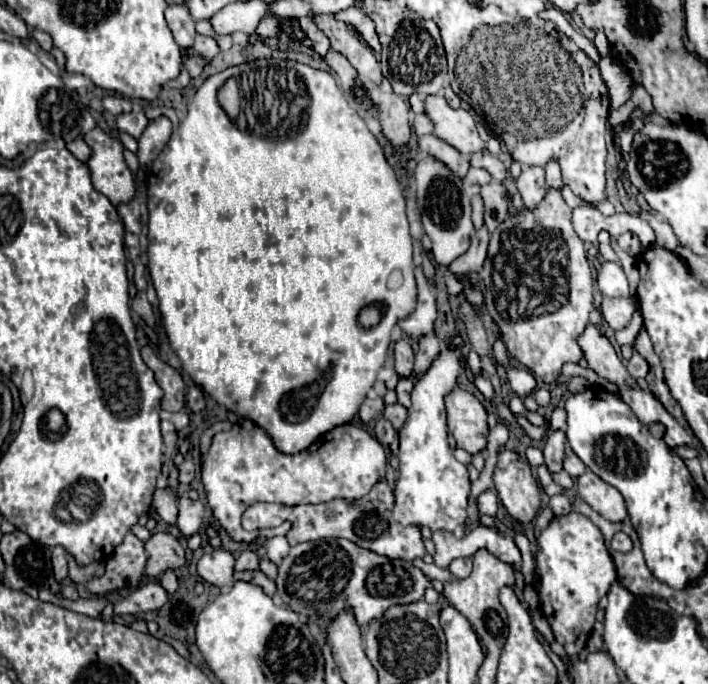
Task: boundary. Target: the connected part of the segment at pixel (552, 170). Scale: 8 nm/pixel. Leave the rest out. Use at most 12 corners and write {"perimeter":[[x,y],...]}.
{"perimeter":[[556,161],[546,163],[546,185],[562,189],[560,167]]}

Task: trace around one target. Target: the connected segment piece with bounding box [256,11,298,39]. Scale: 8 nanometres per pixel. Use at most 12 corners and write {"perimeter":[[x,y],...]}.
{"perimeter":[[268,11],[256,35],[272,39],[286,35],[298,19],[280,19]]}

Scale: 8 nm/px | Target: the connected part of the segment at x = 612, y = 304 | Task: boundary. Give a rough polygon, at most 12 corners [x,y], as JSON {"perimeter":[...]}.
{"perimeter":[[604,297],[602,315],[612,329],[628,325],[634,303]]}

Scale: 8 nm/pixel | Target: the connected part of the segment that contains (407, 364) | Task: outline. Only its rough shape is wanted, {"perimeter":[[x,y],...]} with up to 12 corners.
{"perimeter":[[408,335],[396,343],[396,371],[408,377],[414,367]]}

